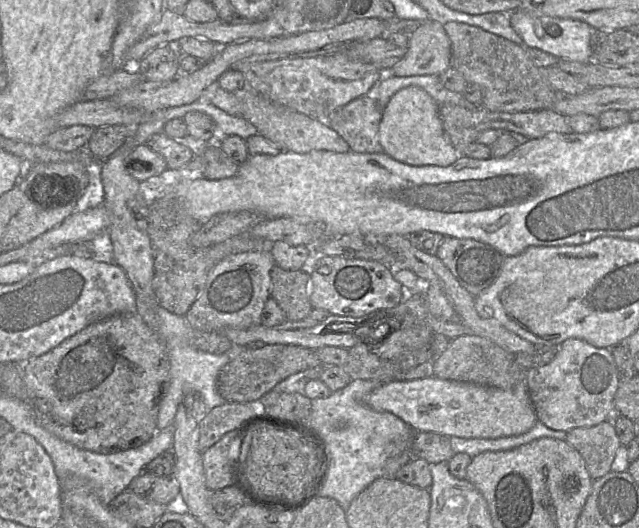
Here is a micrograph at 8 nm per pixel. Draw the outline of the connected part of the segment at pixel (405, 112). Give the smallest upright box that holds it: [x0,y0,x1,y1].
[379,86,461,167]

